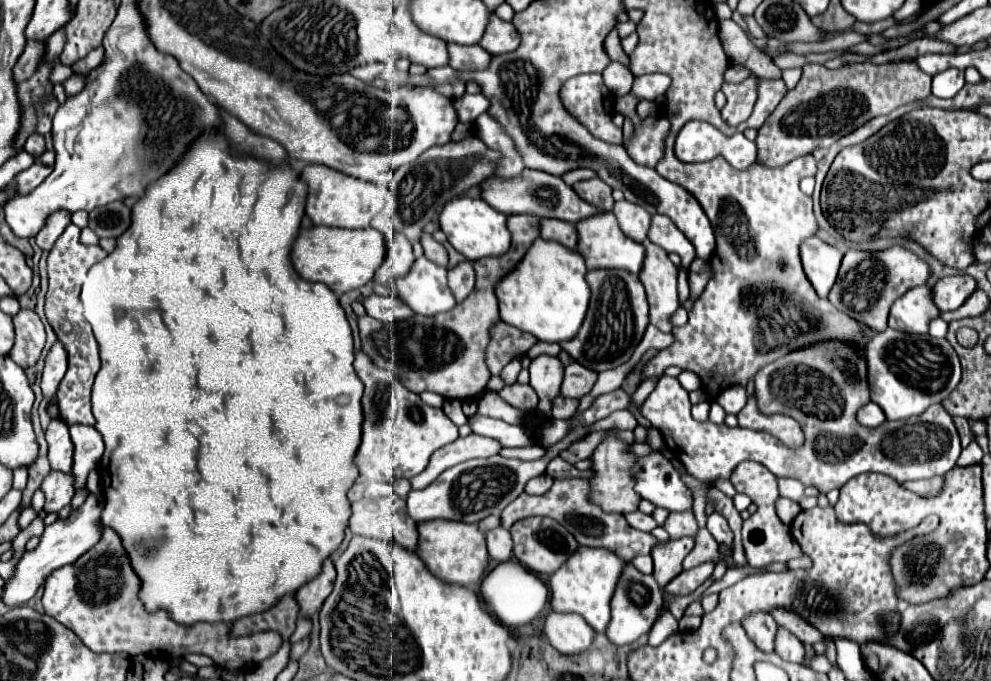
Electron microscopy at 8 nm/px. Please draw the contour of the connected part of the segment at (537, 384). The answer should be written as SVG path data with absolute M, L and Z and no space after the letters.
M541 355L531 361L529 373L531 373L531 387L539 395L539 405L537 411L543 413L545 417L551 417L551 401L559 393L561 381L563 381L563 363L559 357L551 355Z

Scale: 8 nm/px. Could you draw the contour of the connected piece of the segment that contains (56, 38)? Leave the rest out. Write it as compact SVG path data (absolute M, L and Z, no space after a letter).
M66 25L58 29L47 39L45 43L46 54L43 58L43 63L52 62L56 57L58 57L62 53L66 42L66 37L64 33L65 26Z

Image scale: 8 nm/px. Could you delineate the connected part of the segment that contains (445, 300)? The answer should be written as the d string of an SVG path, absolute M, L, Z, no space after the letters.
M419 257L405 277L395 279L395 291L419 315L453 309L455 297L447 287L447 269Z

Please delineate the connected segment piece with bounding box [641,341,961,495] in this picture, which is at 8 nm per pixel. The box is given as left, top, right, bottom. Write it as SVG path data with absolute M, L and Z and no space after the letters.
M825 341L819 345L789 353L787 357L781 357L779 361L765 365L755 375L755 399L757 399L759 411L765 415L781 413L781 415L793 417L805 433L805 445L799 449L779 449L779 439L769 433L763 433L763 431L749 431L749 429L741 429L741 427L733 427L733 429L731 427L715 427L711 421L707 421L707 423L695 421L691 417L689 393L679 385L679 381L675 377L667 377L667 375L659 379L657 387L643 403L641 413L643 413L643 417L647 417L653 423L655 429L659 429L665 445L677 459L681 459L681 463L687 467L687 471L705 483L713 483L719 477L729 479L731 471L741 461L747 461L747 459L765 465L775 477L793 477L793 479L801 481L805 487L813 485L823 495L829 493L831 489L841 489L849 479L853 479L861 473L869 473L869 471L889 475L895 481L903 483L909 479L927 479L927 477L943 475L955 467L955 461L961 453L961 443L959 443L957 429L953 425L953 417L941 405L931 405L921 415L915 415L911 419L901 419L899 421L899 439L885 439L885 431L869 429L869 427L863 427L857 423L855 413L863 405L863 395L869 395L865 357L861 353L855 353L855 349L847 343Z

